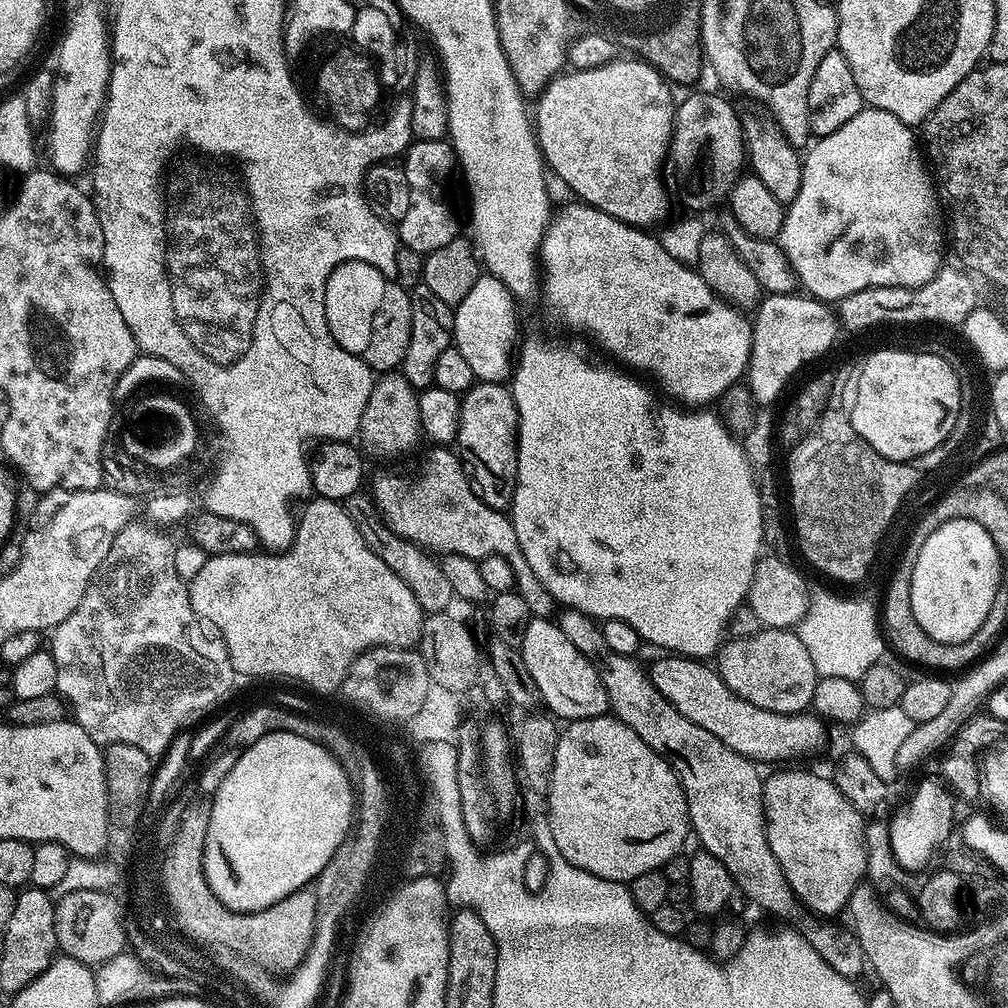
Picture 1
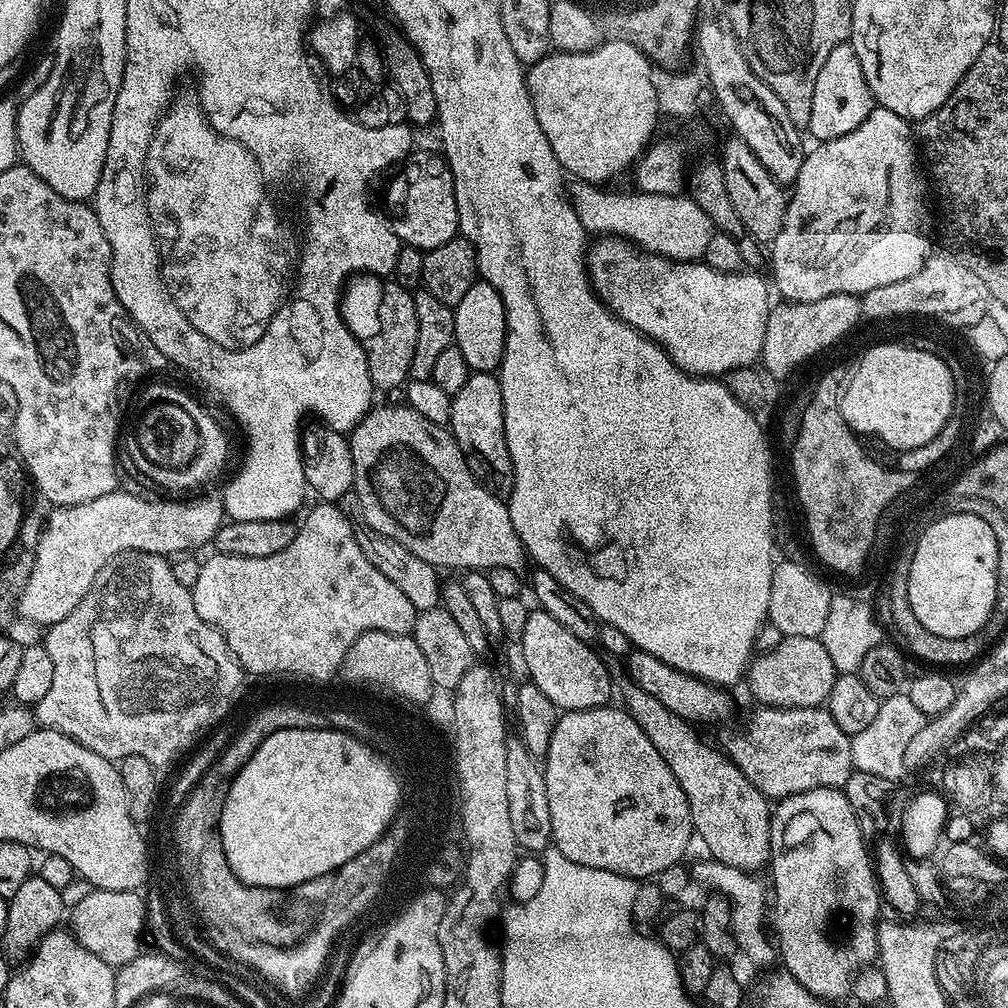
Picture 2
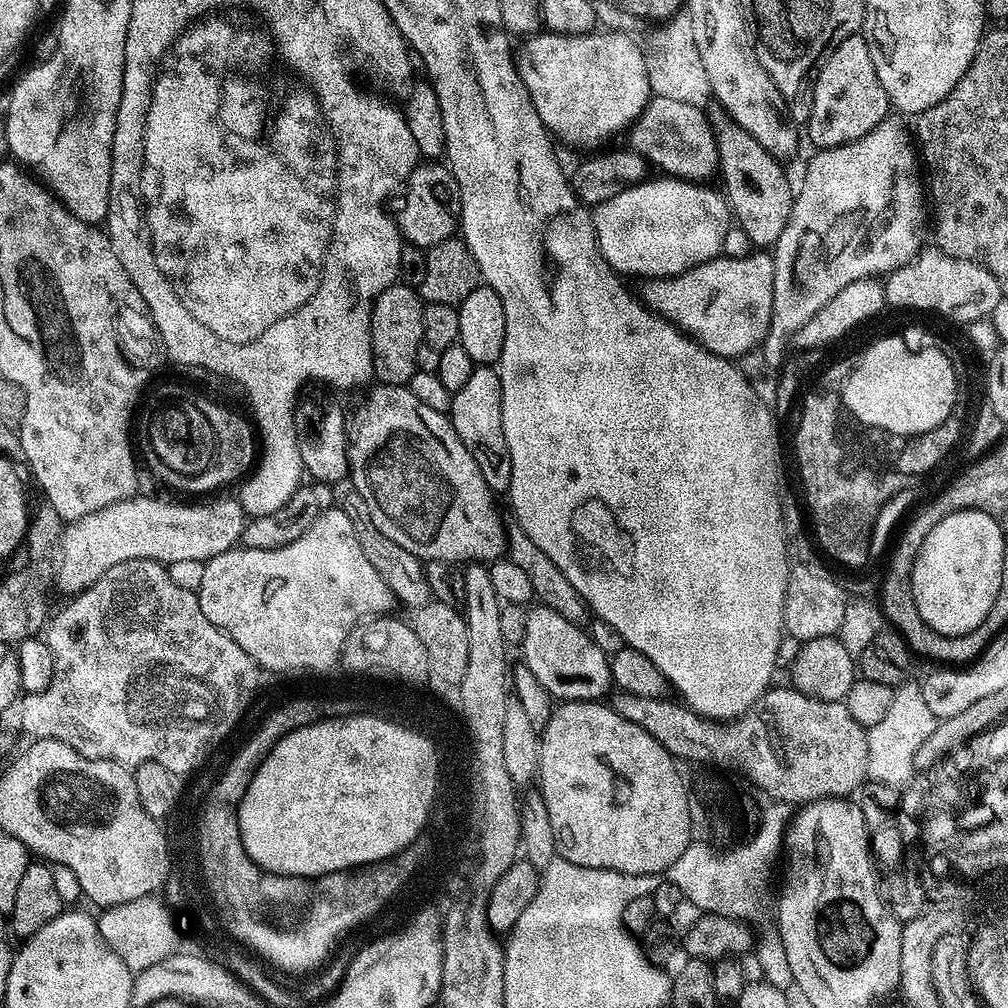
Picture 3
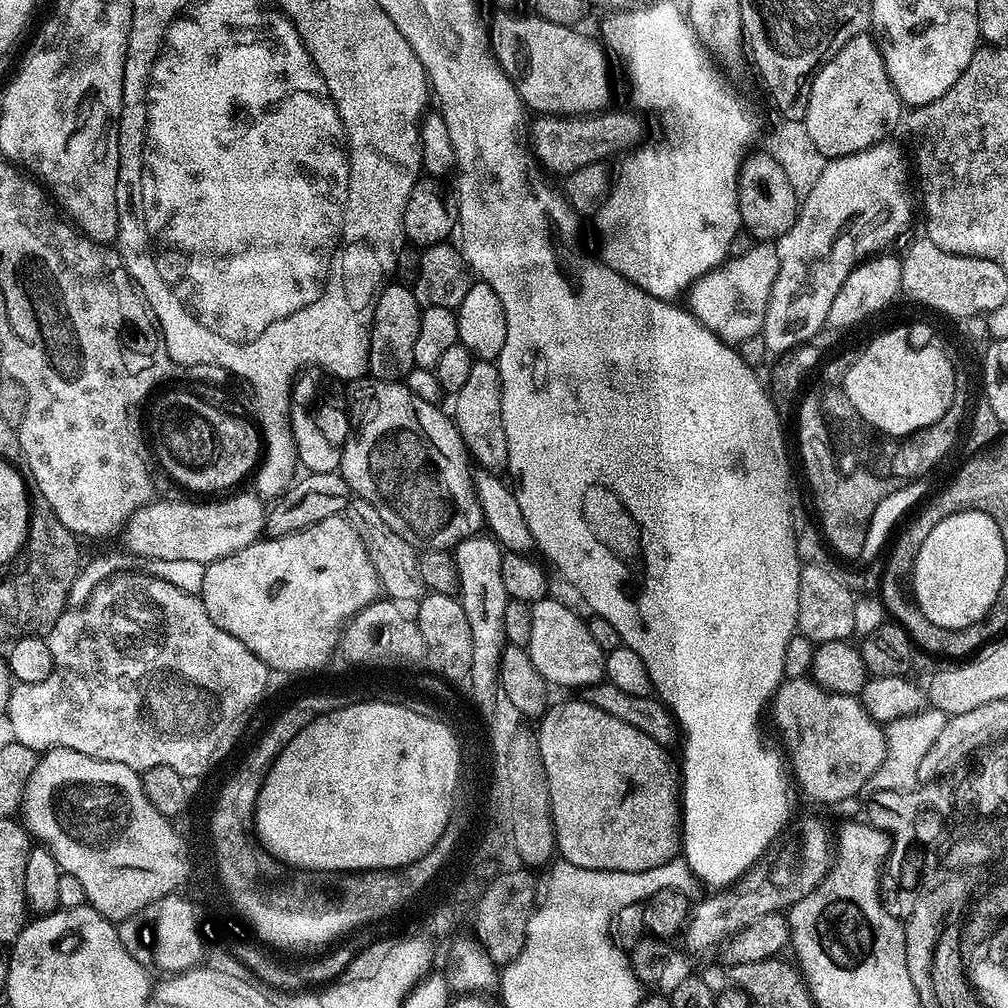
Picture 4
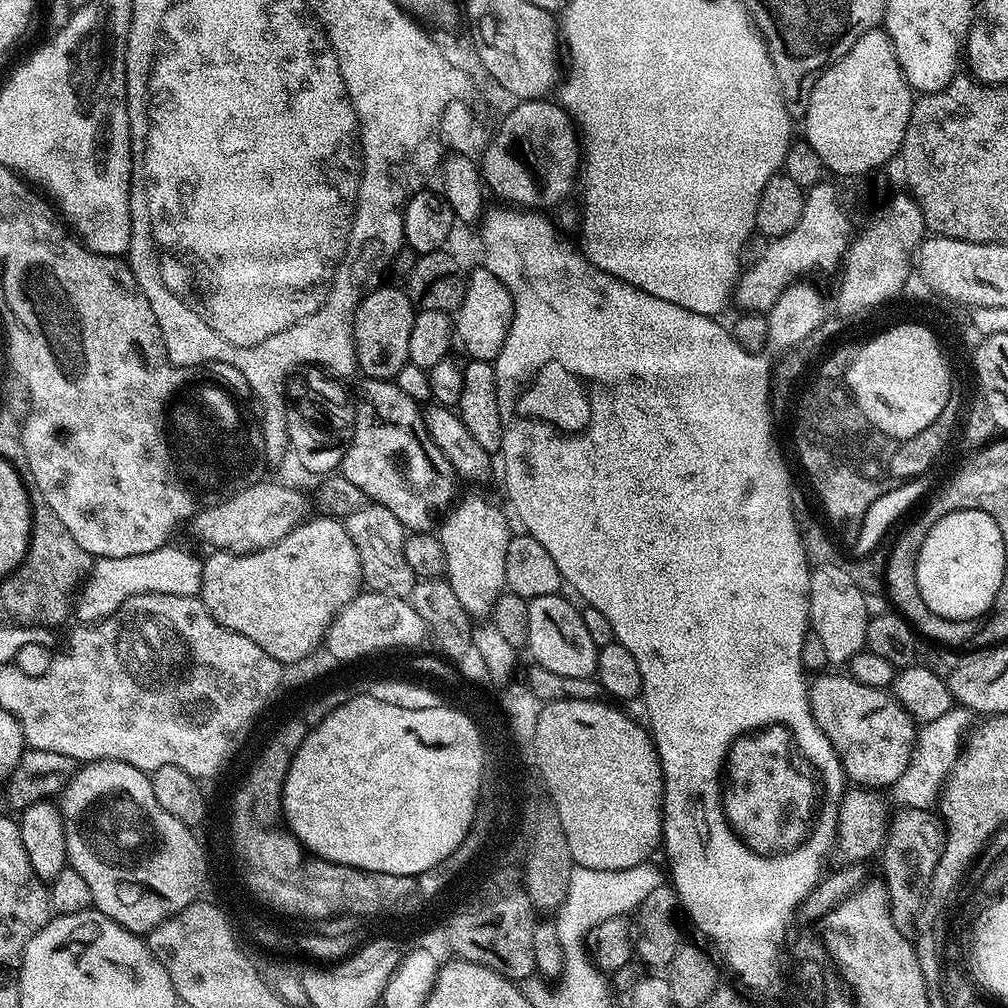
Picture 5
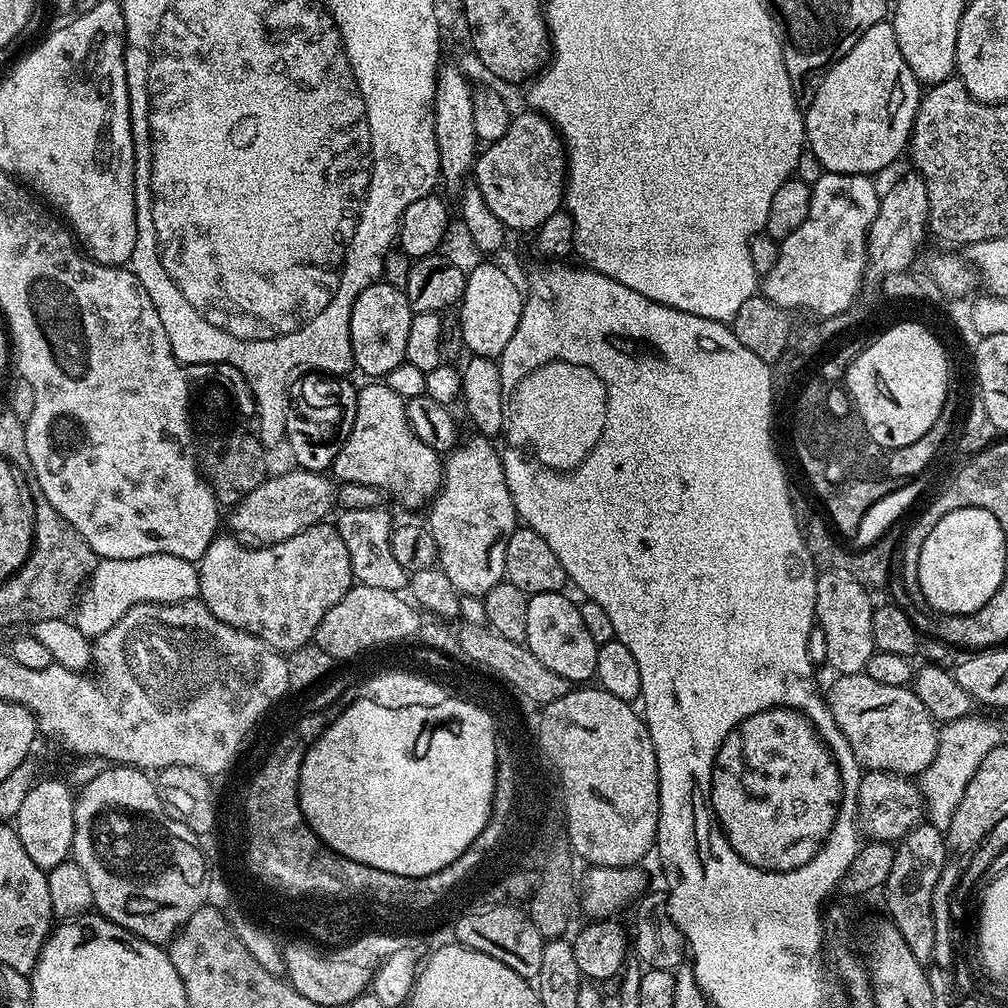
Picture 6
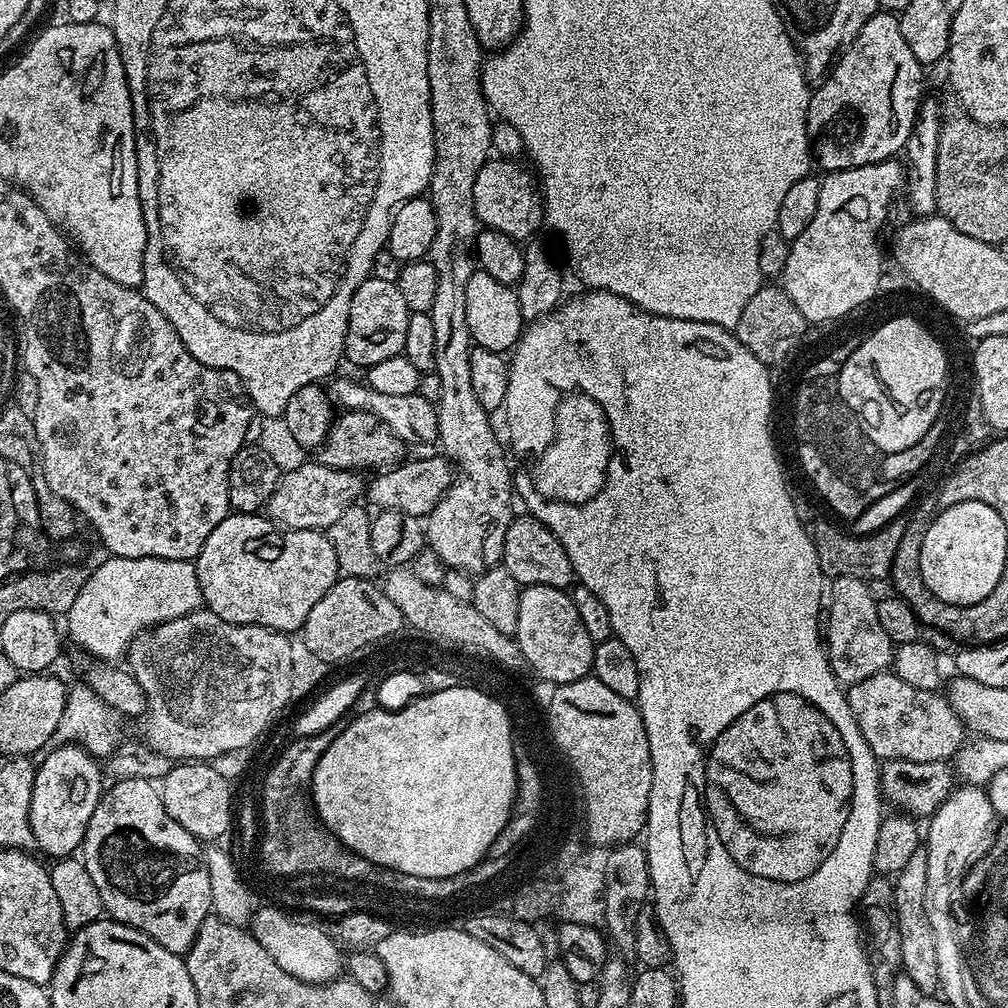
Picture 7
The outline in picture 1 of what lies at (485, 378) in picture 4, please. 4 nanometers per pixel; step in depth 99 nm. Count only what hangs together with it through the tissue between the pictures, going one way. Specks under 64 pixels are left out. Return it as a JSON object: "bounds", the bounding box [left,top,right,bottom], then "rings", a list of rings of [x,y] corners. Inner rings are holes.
{"bounds":[454,382,518,512],"rings":[[[477,382],[463,393],[454,444],[458,449],[460,463],[472,481],[472,489],[482,498],[482,502],[499,512],[511,509],[518,474],[518,454],[516,403],[507,383]]]}

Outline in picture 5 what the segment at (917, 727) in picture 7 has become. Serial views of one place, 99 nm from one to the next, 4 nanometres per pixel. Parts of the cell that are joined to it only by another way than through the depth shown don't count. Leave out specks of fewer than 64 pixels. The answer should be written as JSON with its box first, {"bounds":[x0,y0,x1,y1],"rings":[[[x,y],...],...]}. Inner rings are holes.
{"bounds":[808,674,917,790],"rings":[[[850,674],[820,676],[808,686],[808,705],[814,722],[836,751],[845,777],[862,789],[883,790],[891,786],[911,760],[917,725],[891,691],[860,684]]]}

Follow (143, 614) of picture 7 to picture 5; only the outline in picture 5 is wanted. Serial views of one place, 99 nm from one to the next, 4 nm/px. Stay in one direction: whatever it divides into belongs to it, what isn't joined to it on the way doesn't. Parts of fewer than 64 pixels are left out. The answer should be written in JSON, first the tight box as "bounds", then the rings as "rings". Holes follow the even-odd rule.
{"bounds":[74,547,204,622],"rings":[[[172,547],[150,550],[150,554],[130,554],[130,558],[97,559],[79,589],[78,599],[74,604],[74,616],[80,619],[77,621],[95,622],[108,616],[116,609],[116,605],[147,592],[199,596],[204,560],[184,548]]]}

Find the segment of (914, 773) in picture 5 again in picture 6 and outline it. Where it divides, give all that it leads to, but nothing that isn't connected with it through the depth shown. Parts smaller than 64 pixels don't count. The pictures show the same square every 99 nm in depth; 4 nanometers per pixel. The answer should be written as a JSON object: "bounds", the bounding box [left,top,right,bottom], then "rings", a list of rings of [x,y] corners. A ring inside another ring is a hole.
{"bounds":[918,714,1002,832],"rings":[[[969,714],[949,721],[939,729],[939,746],[930,766],[918,778],[918,785],[925,799],[927,823],[946,832],[953,814],[964,800],[966,790],[981,763],[1002,742],[1002,736],[994,721],[977,714]]]}

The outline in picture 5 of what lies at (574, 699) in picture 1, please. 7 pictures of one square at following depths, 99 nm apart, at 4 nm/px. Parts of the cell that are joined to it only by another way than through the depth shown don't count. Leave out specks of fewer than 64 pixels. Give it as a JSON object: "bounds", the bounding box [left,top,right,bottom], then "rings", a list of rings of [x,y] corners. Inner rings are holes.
{"bounds":[527,594,598,678],"rings":[[[564,594],[555,596],[543,596],[528,601],[530,610],[530,634],[528,635],[527,651],[532,651],[535,663],[546,670],[554,670],[554,674],[567,674],[570,678],[595,677],[596,675],[596,653],[598,651],[594,638],[586,631],[581,609],[575,608]]]}

